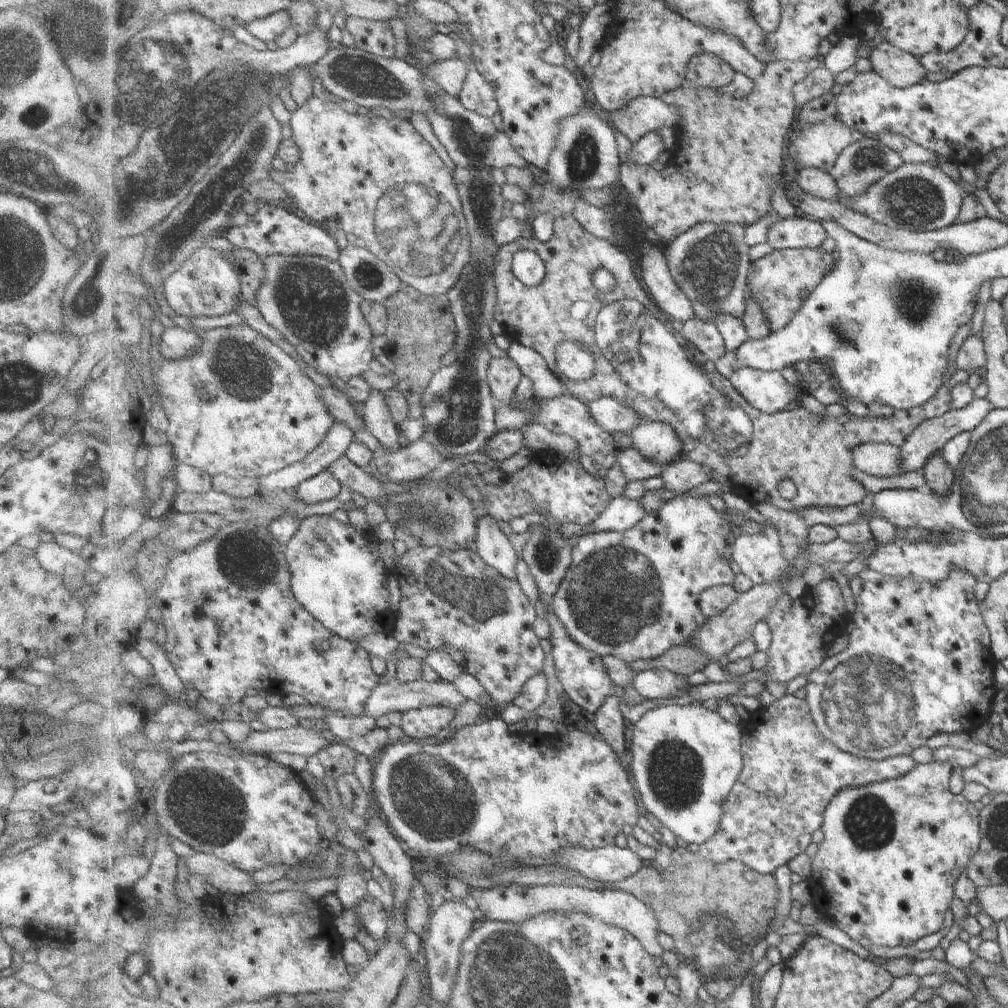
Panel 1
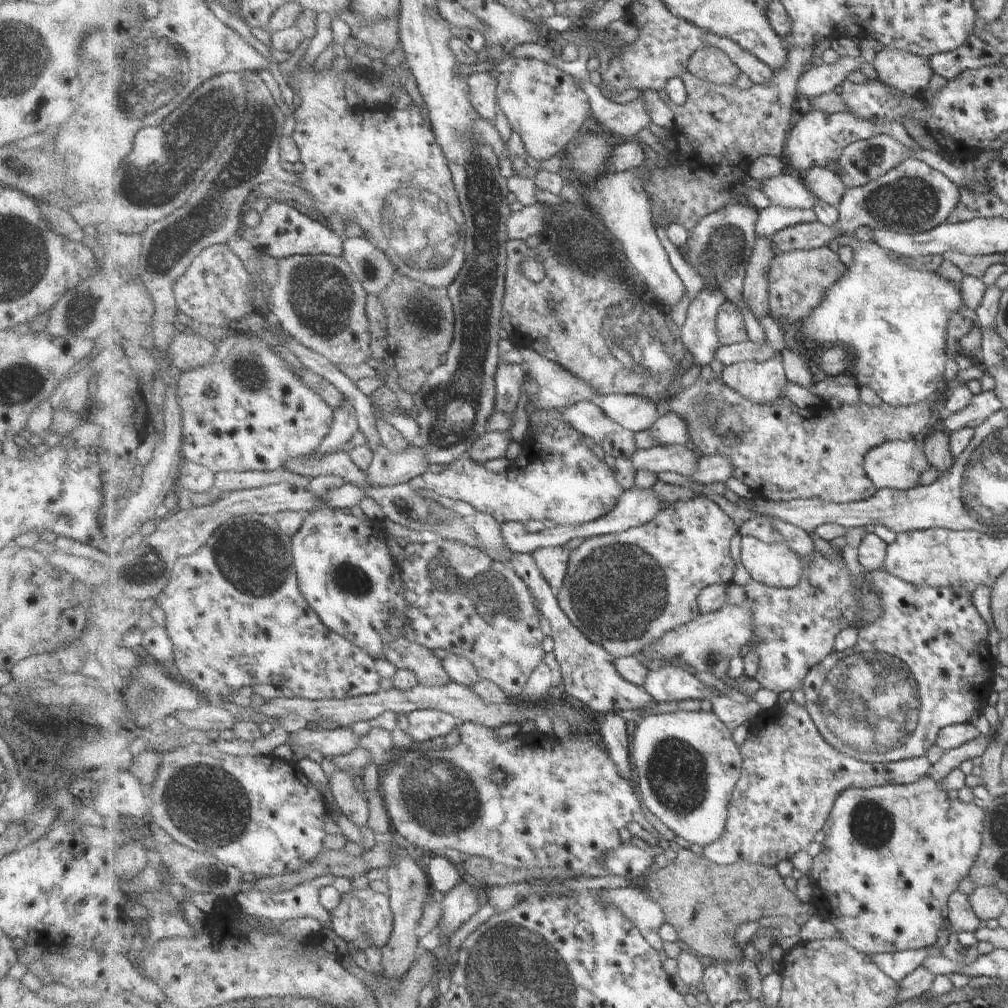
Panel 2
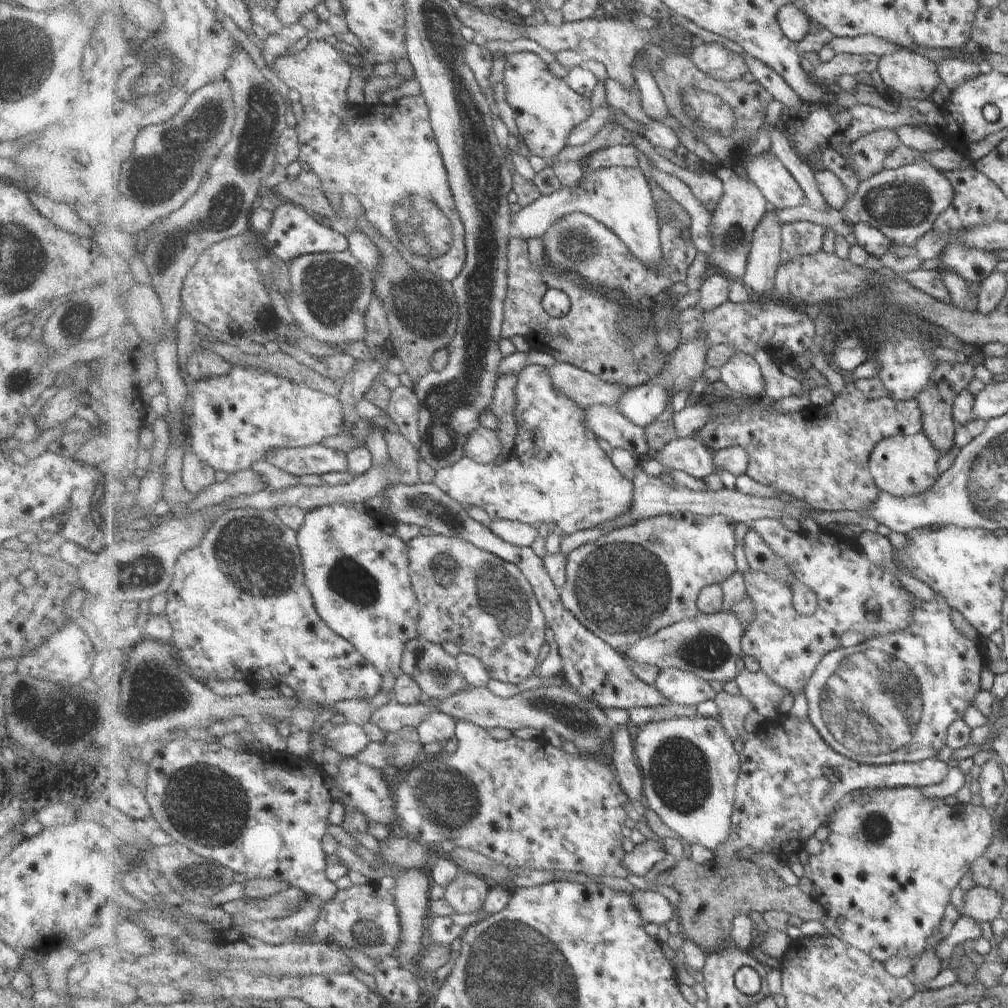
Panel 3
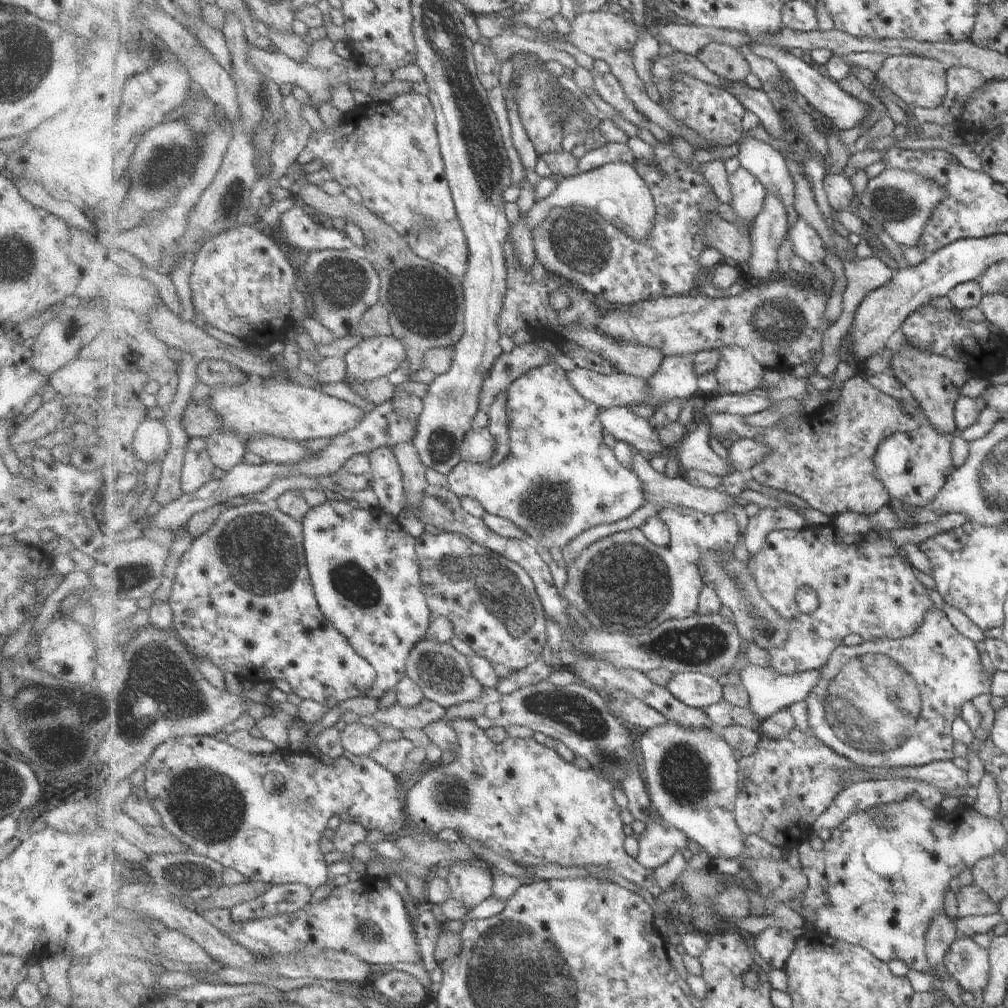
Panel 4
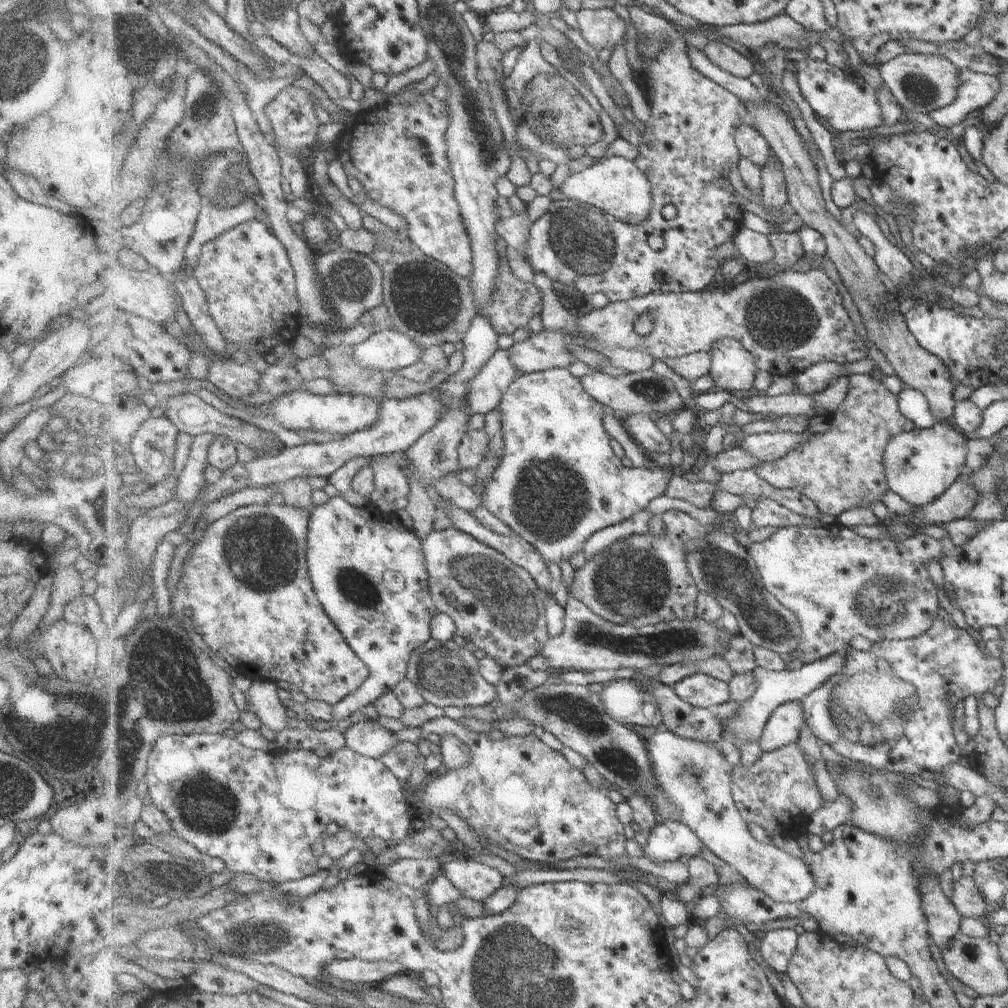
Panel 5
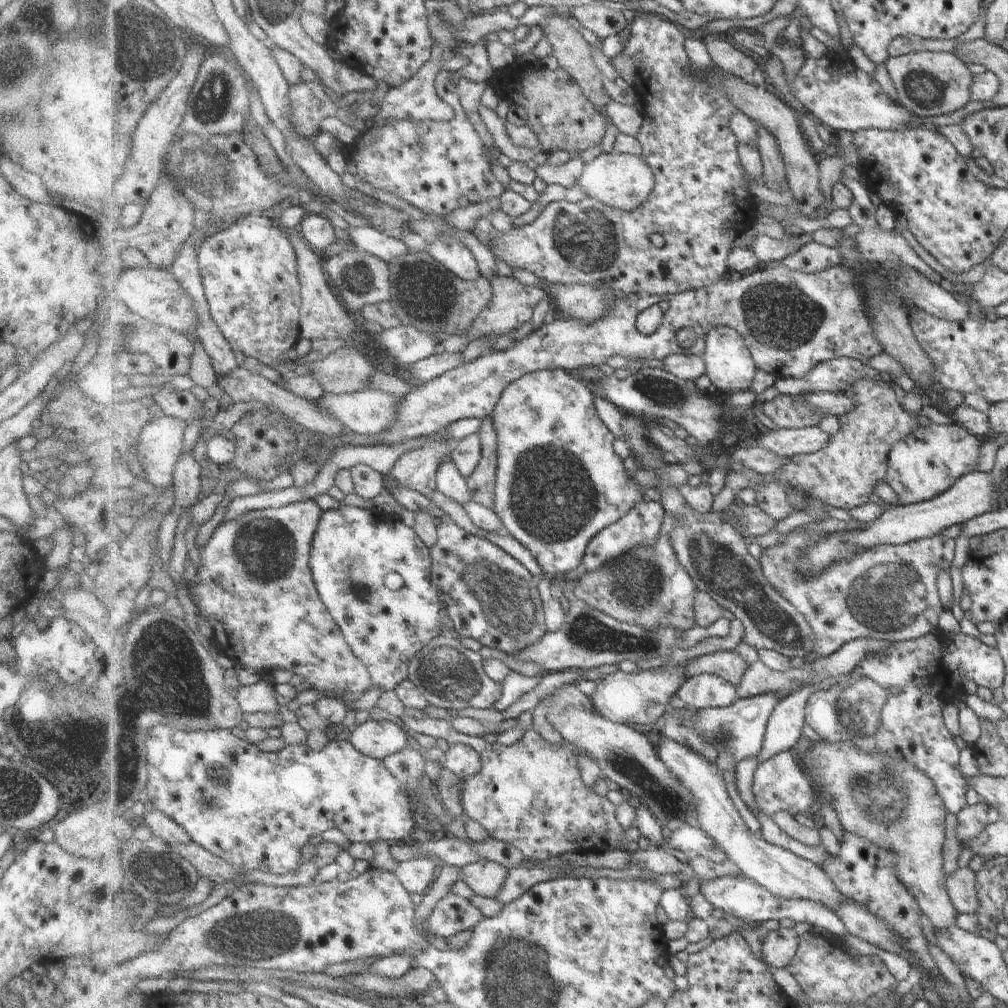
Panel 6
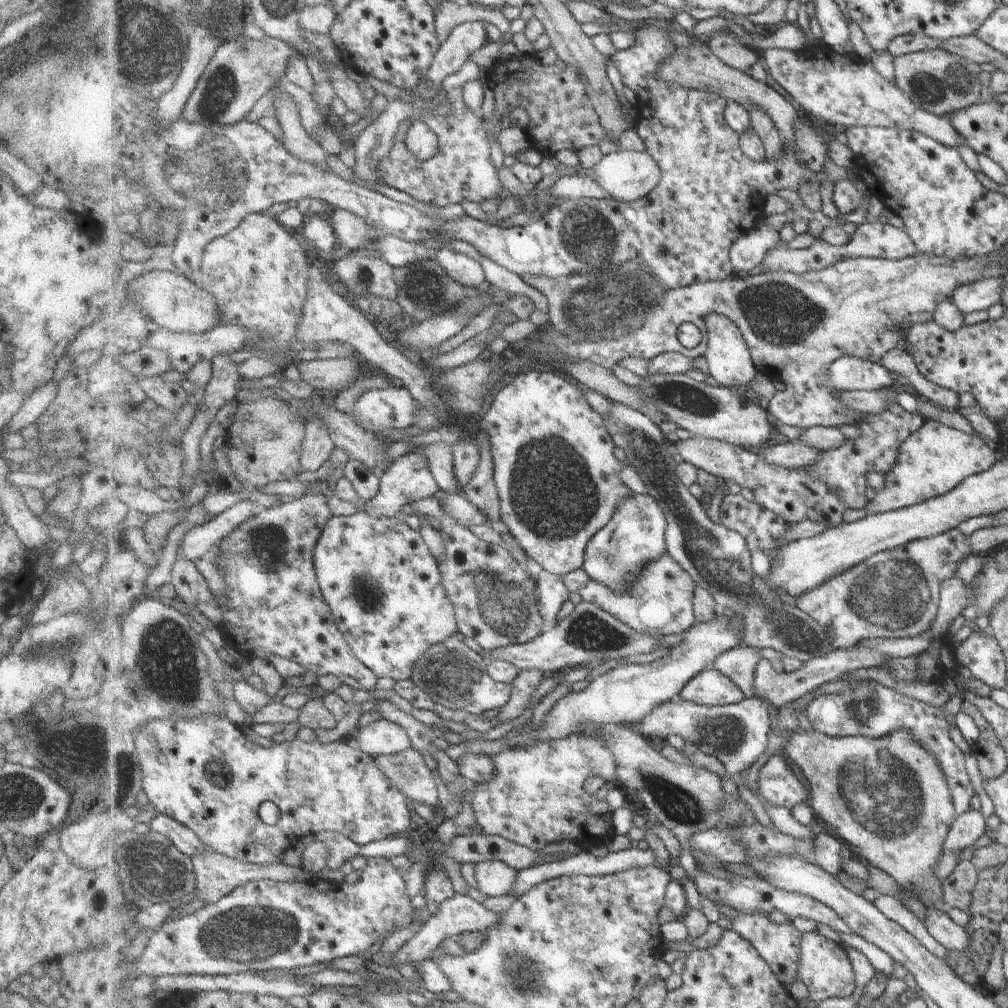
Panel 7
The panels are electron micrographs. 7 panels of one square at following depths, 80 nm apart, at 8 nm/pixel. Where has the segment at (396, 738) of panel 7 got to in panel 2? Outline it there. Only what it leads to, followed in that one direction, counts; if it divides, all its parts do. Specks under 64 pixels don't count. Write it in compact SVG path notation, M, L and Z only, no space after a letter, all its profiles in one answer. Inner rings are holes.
M338 726L334 729L304 730L290 733L287 741L290 745L298 745L305 749L305 754L318 750L323 756L350 755L360 746L360 736L350 727Z

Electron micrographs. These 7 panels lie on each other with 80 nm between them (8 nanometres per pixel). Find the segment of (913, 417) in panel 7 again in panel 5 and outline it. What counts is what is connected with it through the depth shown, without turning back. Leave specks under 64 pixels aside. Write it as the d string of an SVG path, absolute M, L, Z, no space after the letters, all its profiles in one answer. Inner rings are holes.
M869 374L850 376L846 398L836 412L829 415L829 418L830 427L825 433L812 434L809 442L803 446L775 462L760 464L755 472L775 488L799 490L802 495L809 497L823 513L838 517L842 512L852 508L868 507L873 502L881 500L881 496L890 489L884 465L885 449L894 436L912 431L915 426L911 420L899 412L897 395L887 390L881 380L875 380Z

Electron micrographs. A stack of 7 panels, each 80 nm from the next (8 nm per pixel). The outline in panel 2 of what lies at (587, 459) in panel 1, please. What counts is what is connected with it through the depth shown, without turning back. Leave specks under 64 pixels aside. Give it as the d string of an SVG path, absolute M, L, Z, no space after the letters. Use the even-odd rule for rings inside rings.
M585 401L559 410L576 429L601 448L600 457L608 465L612 465L612 459L622 454L629 458L639 450L633 437L634 432L612 421L599 406L599 402Z

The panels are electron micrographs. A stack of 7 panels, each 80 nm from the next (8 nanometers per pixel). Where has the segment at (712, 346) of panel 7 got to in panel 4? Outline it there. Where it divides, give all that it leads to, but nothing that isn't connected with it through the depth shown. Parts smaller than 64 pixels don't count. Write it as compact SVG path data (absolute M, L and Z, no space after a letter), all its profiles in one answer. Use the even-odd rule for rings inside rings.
M733 345L720 348L722 357L714 376L727 393L744 395L757 391L764 381L764 366L746 348Z

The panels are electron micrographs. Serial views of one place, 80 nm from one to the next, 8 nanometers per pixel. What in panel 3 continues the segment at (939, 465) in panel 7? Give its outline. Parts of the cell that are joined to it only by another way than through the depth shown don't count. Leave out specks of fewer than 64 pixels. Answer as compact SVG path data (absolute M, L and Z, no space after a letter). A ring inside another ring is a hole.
M922 431L915 434L898 434L877 443L870 459L870 471L877 486L896 497L912 497L928 491L937 480L937 458L942 456Z

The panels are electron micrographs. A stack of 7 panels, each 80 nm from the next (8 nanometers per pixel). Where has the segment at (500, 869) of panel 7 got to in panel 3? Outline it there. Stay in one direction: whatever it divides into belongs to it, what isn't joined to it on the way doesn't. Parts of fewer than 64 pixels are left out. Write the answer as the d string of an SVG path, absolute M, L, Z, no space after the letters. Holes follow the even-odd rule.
M463 869L445 888L445 897L459 915L481 911L490 893L490 886L479 875Z

